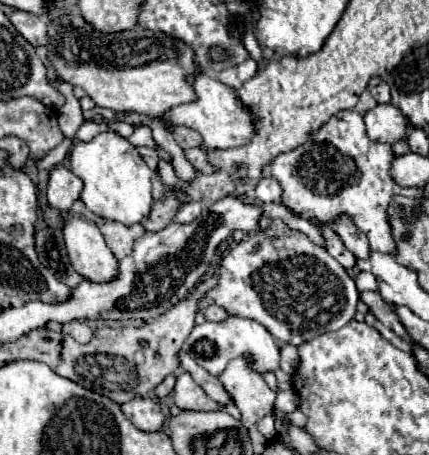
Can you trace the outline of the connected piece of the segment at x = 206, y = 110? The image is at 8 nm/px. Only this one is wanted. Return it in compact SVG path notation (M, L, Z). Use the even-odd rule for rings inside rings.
M204 72L190 74L186 80L192 84L192 88L196 92L196 100L168 110L168 118L174 124L184 124L184 126L200 132L206 148L238 148L238 146L244 146L246 142L250 142L250 138L254 136L250 112L238 102L234 88L224 86L220 80L216 80Z

